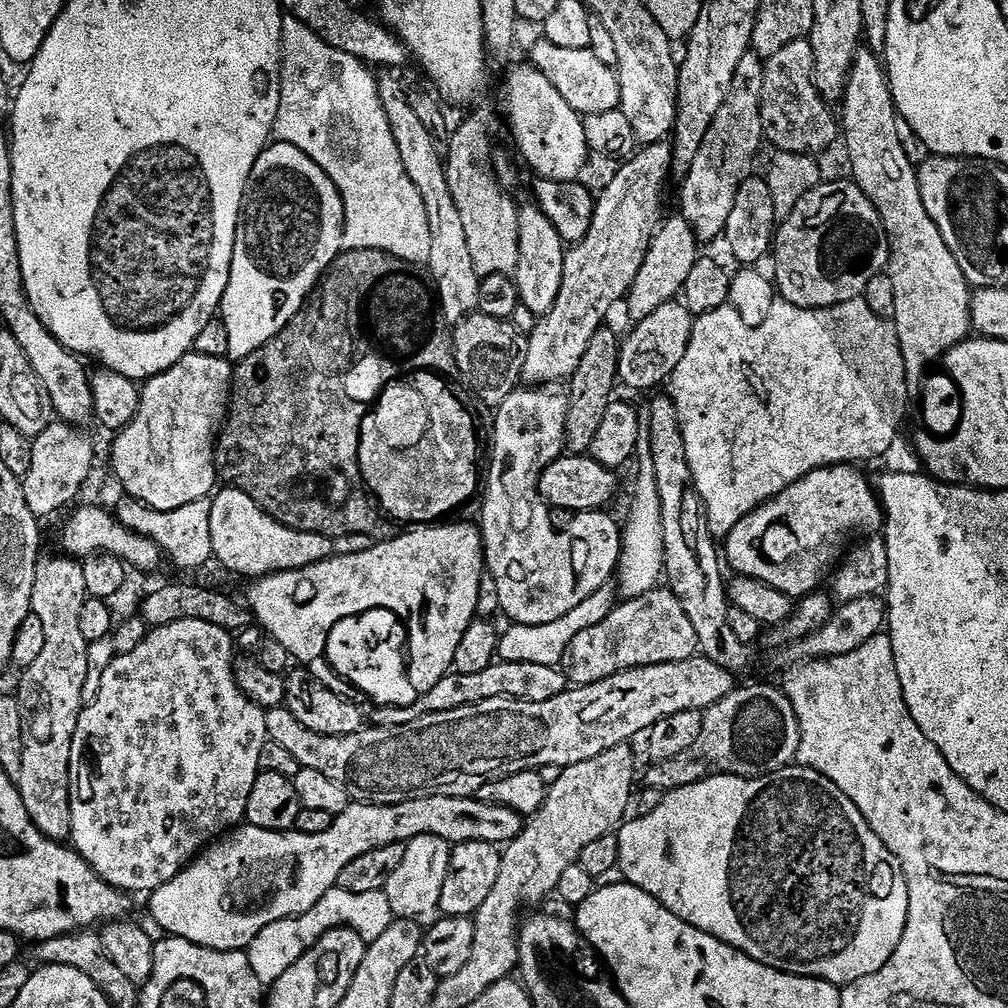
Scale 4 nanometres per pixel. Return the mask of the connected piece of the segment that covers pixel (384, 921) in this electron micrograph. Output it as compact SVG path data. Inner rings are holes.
M332 888L306 914L291 916L285 920L274 922L266 926L250 942L246 949L250 958L250 966L254 966L254 974L258 974L261 985L271 986L314 947L319 940L332 928L353 928L365 942L371 942L382 938L386 930L392 925L393 914L390 910L388 895L382 892L371 892L370 894L350 894L350 890Z

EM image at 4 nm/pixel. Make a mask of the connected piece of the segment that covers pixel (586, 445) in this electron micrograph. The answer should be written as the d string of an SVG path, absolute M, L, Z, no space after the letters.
M605 326L590 338L586 354L582 354L582 362L578 362L578 370L574 370L570 383L566 388L568 413L566 414L566 434L564 446L572 454L588 454L592 451L592 443L598 434L602 417L612 405L614 393L618 388L620 374L621 337L611 326Z

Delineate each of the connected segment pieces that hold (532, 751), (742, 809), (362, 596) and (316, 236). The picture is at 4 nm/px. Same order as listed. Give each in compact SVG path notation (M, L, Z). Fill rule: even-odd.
M699 654L679 660L678 662L666 662L665 664L651 664L645 668L631 668L625 672L614 674L610 678L600 680L596 684L587 686L572 686L568 691L563 692L558 698L552 698L550 702L525 702L525 700L509 700L507 696L502 698L490 698L486 702L477 704L467 704L454 710L445 712L431 712L427 716L418 718L409 724L399 724L398 726L368 726L363 730L350 734L349 736L323 736L314 734L314 730L306 730L294 714L286 706L279 708L270 708L266 711L266 730L269 740L278 742L278 746L284 747L300 763L301 768L318 770L318 774L326 774L326 778L334 778L338 786L342 786L348 791L349 797L353 801L362 804L397 804L398 802L410 802L414 798L430 798L431 796L471 796L475 797L476 791L489 780L501 780L504 776L513 776L523 772L534 772L545 770L544 768L556 768L563 770L574 766L578 762L586 762L590 758L598 758L611 748L617 748L619 744L628 744L636 735L647 733L648 729L653 728L662 718L670 718L670 714L682 714L683 712L703 713L710 706L714 706L722 698L726 698L732 693L734 687L733 673L722 670L718 662L710 662L705 656Z
M787 766L771 772L767 776L756 776L748 779L745 776L711 776L705 780L694 782L690 786L676 788L664 793L658 810L645 816L636 816L636 828L628 828L621 823L618 828L620 842L619 871L624 871L623 879L627 883L646 890L659 904L666 906L682 922L734 946L739 952L746 953L750 958L762 962L779 972L789 972L791 976L815 976L817 980L825 980L837 986L853 984L858 978L866 978L886 962L898 950L898 942L902 942L902 930L906 930L908 910L907 880L903 874L903 866L886 850L884 843L870 830L866 818L822 774L809 768Z
M440 522L435 526L416 526L411 530L404 530L404 533L393 535L391 540L381 540L376 542L372 550L366 550L364 553L350 554L349 556L333 555L327 560L311 564L305 568L297 568L294 572L273 572L270 576L261 576L255 581L256 584L248 592L247 607L250 609L253 617L258 624L267 633L271 639L277 640L288 651L289 657L293 661L299 662L304 666L315 665L318 661L320 648L324 648L324 635L328 633L328 628L332 628L335 620L341 620L343 616L357 616L358 613L367 614L371 608L393 608L394 611L400 612L404 620L408 620L408 625L412 627L412 681L416 683L416 688L425 688L428 692L442 677L449 675L452 663L454 662L454 650L462 642L462 634L472 625L472 621L477 619L476 607L478 606L479 583L486 571L484 562L484 538L480 535L479 527L472 524L448 524L452 522Z
M269 143L258 162L254 162L254 170L250 170L244 205L240 207L240 221L236 227L230 282L220 303L219 315L229 334L229 361L233 362L244 352L252 352L253 347L263 348L298 315L328 265L340 255L343 234L343 198L331 178L306 154L302 154L298 146ZM280 256L288 256L285 272L280 272L284 268L284 260Z

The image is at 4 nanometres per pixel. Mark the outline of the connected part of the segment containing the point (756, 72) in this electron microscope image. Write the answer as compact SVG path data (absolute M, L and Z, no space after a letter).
M749 50L738 62L734 70L734 82L730 82L730 90L726 94L726 102L722 102L722 110L714 114L714 122L710 122L710 130L706 130L706 138L702 138L702 150L698 150L698 158L694 158L694 166L690 166L688 175L683 177L680 188L679 215L694 230L697 241L701 245L711 240L720 240L724 235L726 222L730 222L730 210L734 210L734 198L738 198L738 190L749 176L753 175L752 163L760 152L760 144L765 143L762 130L762 82L764 81L764 60Z

